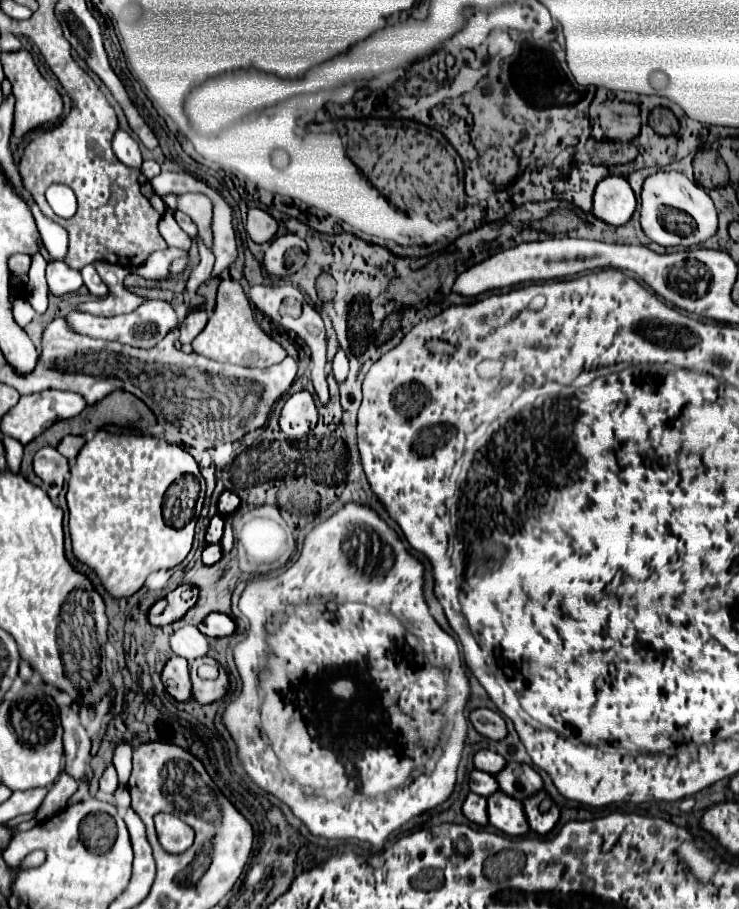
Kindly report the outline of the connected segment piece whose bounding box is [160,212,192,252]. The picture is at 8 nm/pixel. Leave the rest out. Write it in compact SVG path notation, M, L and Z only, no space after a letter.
M164 214L162 216L162 220L160 220L160 234L162 234L162 238L166 240L166 244L168 246L176 246L176 248L184 248L186 252L190 250L190 244L192 244L192 240L190 240L190 236L176 224L176 220L174 220L174 214Z

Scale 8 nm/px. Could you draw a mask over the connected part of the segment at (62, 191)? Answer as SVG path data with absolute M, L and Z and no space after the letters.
M52 184L52 186L48 188L46 200L48 200L50 208L52 208L58 216L70 218L70 216L74 216L74 212L76 212L76 196L74 196L74 192L72 192L68 186Z

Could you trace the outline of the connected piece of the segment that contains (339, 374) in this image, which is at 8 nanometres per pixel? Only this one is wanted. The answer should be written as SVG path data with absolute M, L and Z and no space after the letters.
M338 348L334 360L332 360L332 366L334 366L334 376L338 382L342 382L348 374L348 358L346 358L346 352L342 348Z

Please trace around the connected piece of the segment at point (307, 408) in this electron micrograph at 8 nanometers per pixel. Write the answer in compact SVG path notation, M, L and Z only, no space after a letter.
M308 390L292 394L280 412L280 428L294 438L302 438L308 432L312 432L316 422L318 422L318 410L314 396Z

